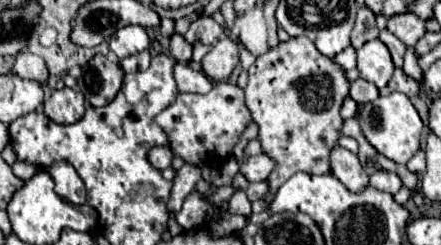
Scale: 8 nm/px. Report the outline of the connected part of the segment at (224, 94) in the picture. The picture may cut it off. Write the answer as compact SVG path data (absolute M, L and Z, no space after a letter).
M227 81L215 83L213 89L203 95L179 93L177 99L155 117L155 123L167 133L171 153L195 167L205 163L221 165L227 159L227 153L231 153L233 147L241 141L241 133L251 121L253 119L245 105L243 89Z

